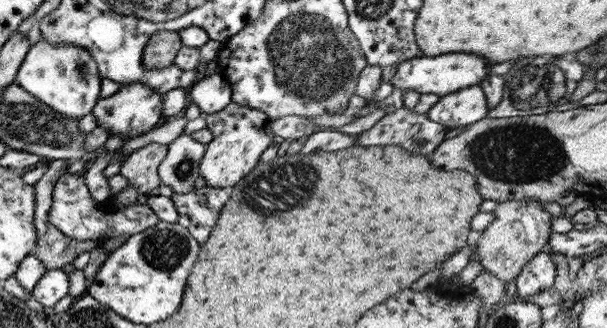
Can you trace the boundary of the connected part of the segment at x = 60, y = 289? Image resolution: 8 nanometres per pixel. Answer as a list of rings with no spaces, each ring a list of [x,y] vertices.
[[[62,269],[48,270],[34,286],[31,296],[41,302],[48,312],[56,302],[62,300],[68,294],[69,286],[70,283],[66,272],[62,271]]]

